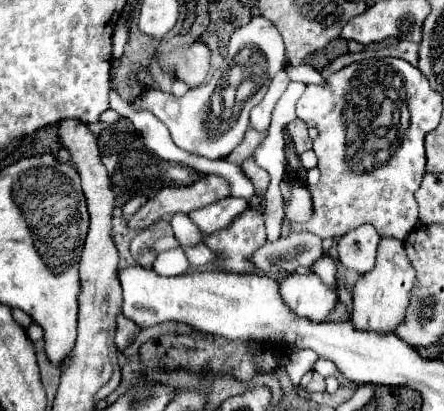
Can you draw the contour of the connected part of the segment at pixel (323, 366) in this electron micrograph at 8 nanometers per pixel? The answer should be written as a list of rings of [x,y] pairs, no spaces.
[[[318,358],[318,360],[314,362],[314,366],[312,366],[312,372],[320,374],[320,376],[336,376],[336,378],[340,380],[340,384],[344,384],[344,386],[356,386],[356,384],[352,384],[350,380],[346,380],[330,360],[322,360],[322,358]]]

